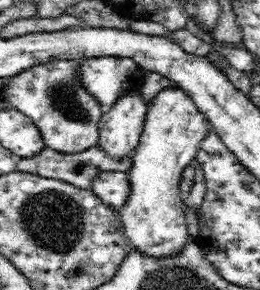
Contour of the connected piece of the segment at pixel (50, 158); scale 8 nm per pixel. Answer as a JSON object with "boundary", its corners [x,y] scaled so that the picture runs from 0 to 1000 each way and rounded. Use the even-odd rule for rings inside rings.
{"boundary":[[[377,497],[350,503],[350,510],[335,510],[335,517],[319,517],[319,524],[296,524],[288,531],[242,531],[177,503],[165,517],[150,521],[150,531],[135,531],[135,538],[73,545],[65,552],[62,586],[142,600],[173,614],[227,617],[296,648],[354,655],[358,617],[381,597],[404,590],[473,590],[477,597],[492,597],[508,583],[508,538],[512,531],[442,552],[412,538],[408,524],[400,524],[392,510],[381,510]]]}

